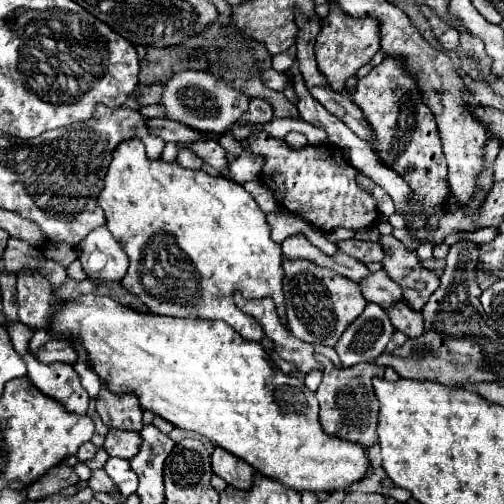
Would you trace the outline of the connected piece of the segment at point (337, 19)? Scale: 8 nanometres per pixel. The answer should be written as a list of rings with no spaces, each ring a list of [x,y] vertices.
[[[330,4],[330,14],[326,20],[322,20],[322,32],[316,40],[316,62],[318,70],[326,76],[326,82],[334,92],[340,92],[346,88],[346,80],[352,78],[362,66],[366,66],[374,54],[380,50],[380,32],[376,20],[354,20],[340,12],[336,4]]]

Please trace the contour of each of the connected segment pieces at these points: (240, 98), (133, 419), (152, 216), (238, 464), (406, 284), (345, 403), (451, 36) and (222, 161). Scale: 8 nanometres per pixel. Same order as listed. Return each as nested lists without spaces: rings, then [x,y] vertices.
[[[184,70],[172,74],[172,78],[168,78],[162,88],[160,104],[164,106],[164,118],[180,122],[202,134],[224,134],[242,116],[242,112],[248,110],[250,102],[250,98],[244,96],[240,88],[228,88],[224,80],[216,80],[202,70]]]
[[[104,386],[96,400],[96,412],[108,428],[140,430],[144,426],[136,396],[116,396]]]
[[[128,140],[128,142],[122,142],[114,154],[112,154],[112,162],[110,162],[110,168],[108,168],[108,174],[104,178],[104,190],[100,194],[100,208],[104,210],[106,214],[106,226],[108,230],[112,232],[112,236],[116,238],[116,242],[122,246],[122,250],[128,254],[128,260],[130,260],[130,268],[126,272],[126,276],[122,278],[122,286],[134,294],[136,298],[140,298],[142,304],[146,304],[146,308],[152,312],[152,314],[164,314],[164,316],[176,316],[176,318],[220,318],[224,320],[226,324],[230,324],[244,340],[248,342],[258,342],[262,344],[266,350],[272,350],[274,344],[272,340],[262,332],[260,324],[248,316],[246,312],[242,312],[236,304],[234,304],[234,298],[232,294],[238,290],[244,298],[272,298],[276,302],[276,310],[278,310],[278,316],[282,320],[282,324],[286,326],[286,308],[284,308],[284,292],[282,292],[282,278],[284,278],[284,270],[282,270],[282,252],[280,252],[280,244],[272,242],[270,238],[270,226],[266,222],[266,214],[260,210],[260,206],[256,204],[256,200],[240,186],[240,184],[234,184],[232,180],[228,178],[222,178],[222,176],[210,176],[202,170],[186,170],[182,168],[180,164],[172,162],[164,162],[164,160],[148,160],[146,158],[146,152],[144,152],[144,144],[140,144],[140,140]]]
[[[216,448],[212,454],[212,470],[216,476],[226,480],[228,486],[242,488],[244,492],[248,488],[252,488],[252,480],[258,476],[256,470],[248,462],[240,460],[238,456],[234,456],[222,448]]]
[[[392,234],[380,236],[378,244],[384,248],[384,252],[388,252],[388,256],[382,260],[384,270],[402,288],[404,302],[412,310],[420,312],[428,302],[428,296],[440,286],[440,280],[430,270],[426,270],[416,254]]]
[[[330,364],[324,368],[324,378],[316,390],[316,398],[320,402],[320,424],[326,434],[360,444],[364,450],[378,442],[376,424],[380,404],[372,388],[374,376],[384,376],[384,368],[376,364],[354,364],[350,368],[336,368]]]
[[[450,28],[446,30],[442,36],[438,36],[438,42],[446,48],[446,50],[454,50],[458,46],[458,30]]]
[[[200,140],[200,142],[192,142],[192,144],[184,144],[184,148],[192,150],[196,156],[200,156],[206,164],[214,166],[218,172],[224,172],[228,166],[226,160],[226,150],[212,140]]]

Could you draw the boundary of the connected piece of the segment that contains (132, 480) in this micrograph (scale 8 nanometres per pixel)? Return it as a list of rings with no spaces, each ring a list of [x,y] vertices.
[[[110,458],[110,460],[106,462],[106,474],[120,486],[124,498],[136,492],[136,488],[138,488],[138,476],[132,472],[128,460]]]

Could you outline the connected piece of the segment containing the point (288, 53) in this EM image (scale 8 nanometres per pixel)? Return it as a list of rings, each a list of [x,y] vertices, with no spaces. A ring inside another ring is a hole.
[[[290,46],[288,50],[284,50],[284,52],[280,52],[272,58],[272,68],[280,70],[280,72],[286,72],[286,70],[290,70],[294,58],[296,58],[296,52],[294,52],[294,46]]]

